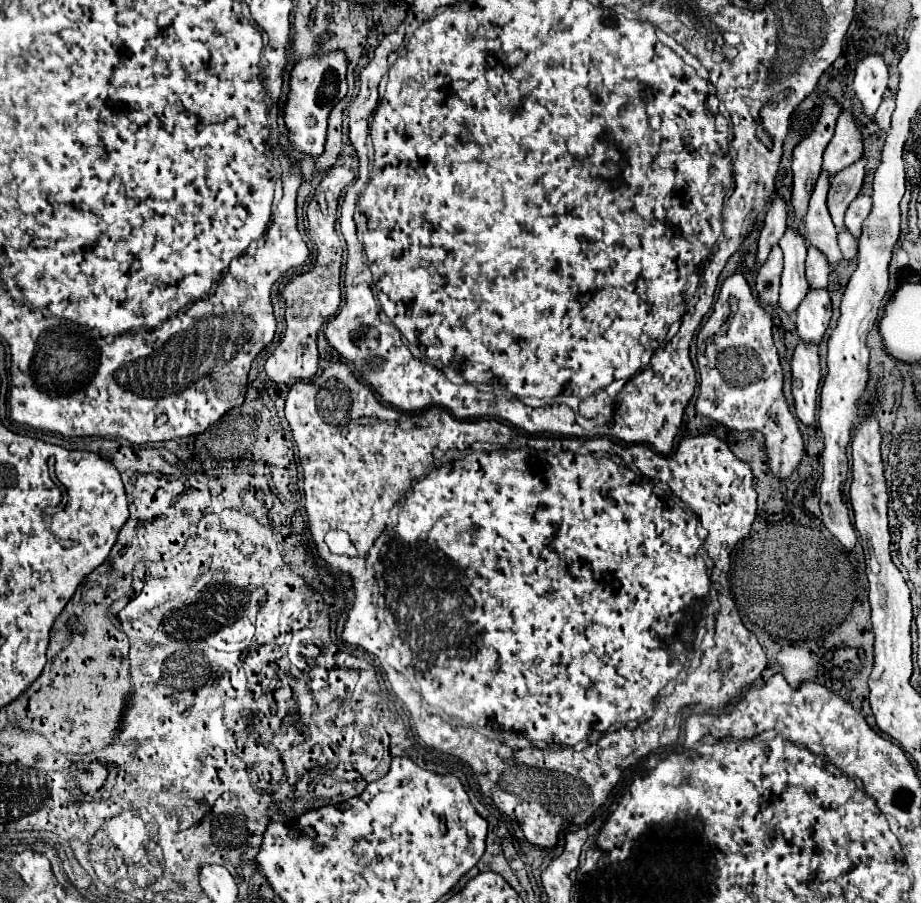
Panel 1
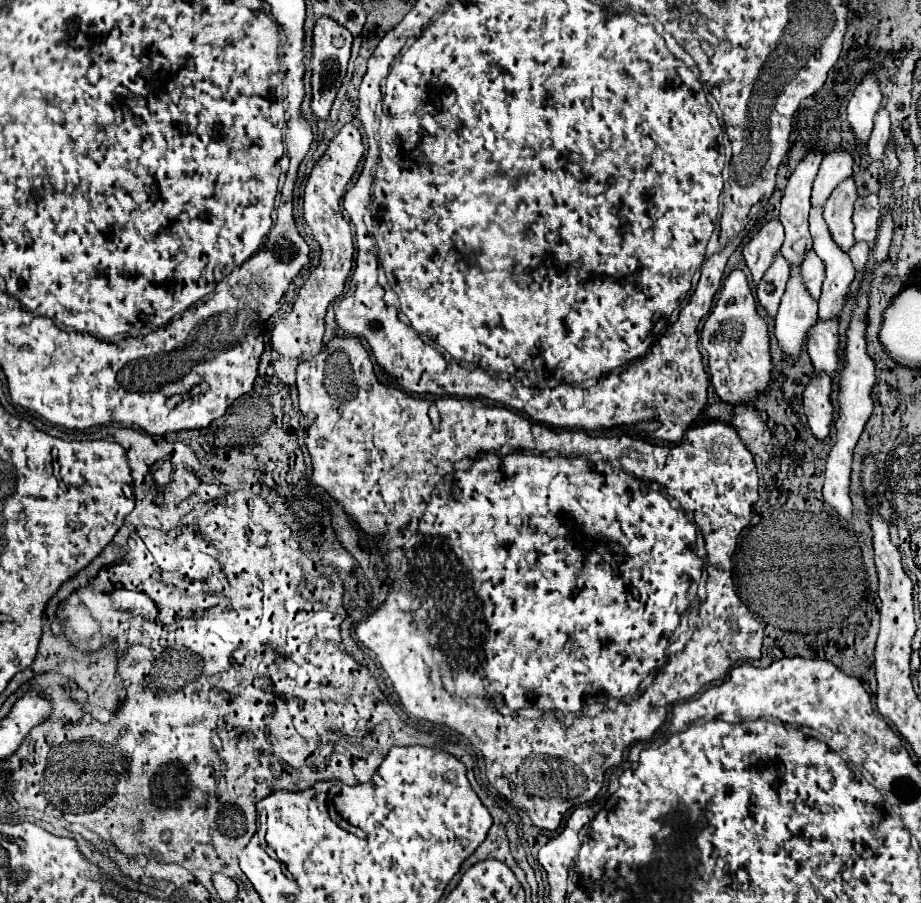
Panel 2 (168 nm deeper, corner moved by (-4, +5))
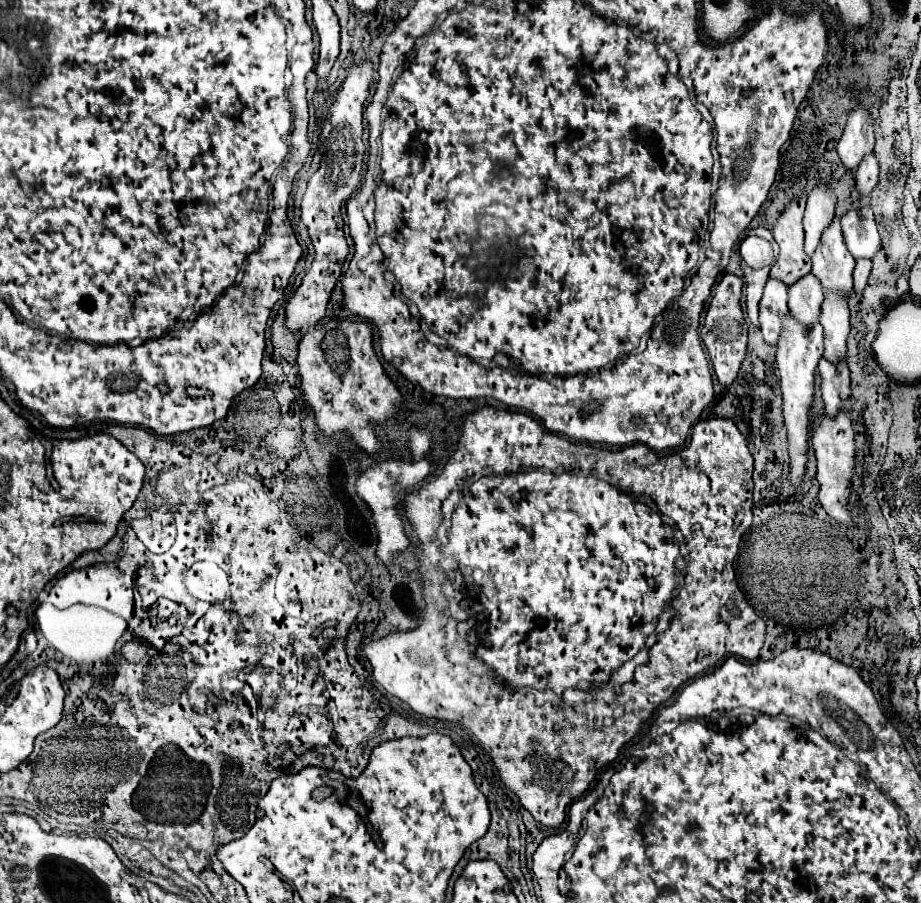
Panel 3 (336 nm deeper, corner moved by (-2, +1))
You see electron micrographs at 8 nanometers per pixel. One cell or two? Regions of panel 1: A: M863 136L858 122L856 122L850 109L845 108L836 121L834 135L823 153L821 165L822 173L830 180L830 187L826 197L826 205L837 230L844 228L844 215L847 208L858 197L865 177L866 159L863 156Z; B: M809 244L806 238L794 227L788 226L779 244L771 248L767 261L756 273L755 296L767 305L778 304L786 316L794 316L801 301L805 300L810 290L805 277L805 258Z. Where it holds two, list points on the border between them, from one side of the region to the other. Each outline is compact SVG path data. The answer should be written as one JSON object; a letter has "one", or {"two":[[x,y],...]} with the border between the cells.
{"A":{"two":[[861,158],[843,168],[830,180]]},"B":{"two":[[778,244],[783,257],[783,266],[779,277],[778,303]]}}

